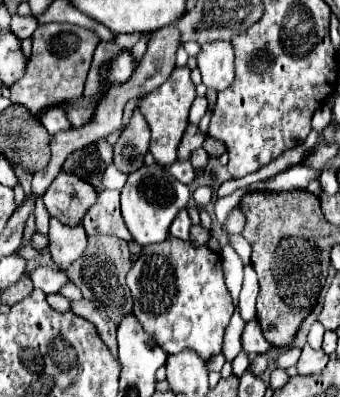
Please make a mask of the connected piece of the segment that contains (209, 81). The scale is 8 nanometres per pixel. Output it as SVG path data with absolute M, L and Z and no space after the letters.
M216 40L200 46L198 68L202 72L202 82L208 88L224 90L234 80L234 50L230 42Z

